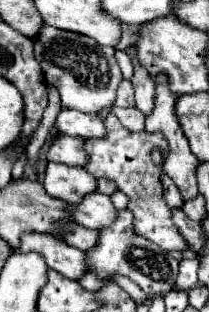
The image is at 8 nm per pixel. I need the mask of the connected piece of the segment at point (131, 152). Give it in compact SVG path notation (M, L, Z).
M110 113L104 119L106 125L106 137L102 139L86 139L84 149L88 155L86 171L94 177L112 179L118 189L128 197L128 209L134 213L134 229L162 247L164 251L184 251L188 243L178 233L174 223L170 221L170 207L164 203L162 197L162 185L160 185L160 171L156 165L152 165L150 149L158 147L166 153L166 141L160 133L130 133L126 127L120 125L118 117Z

